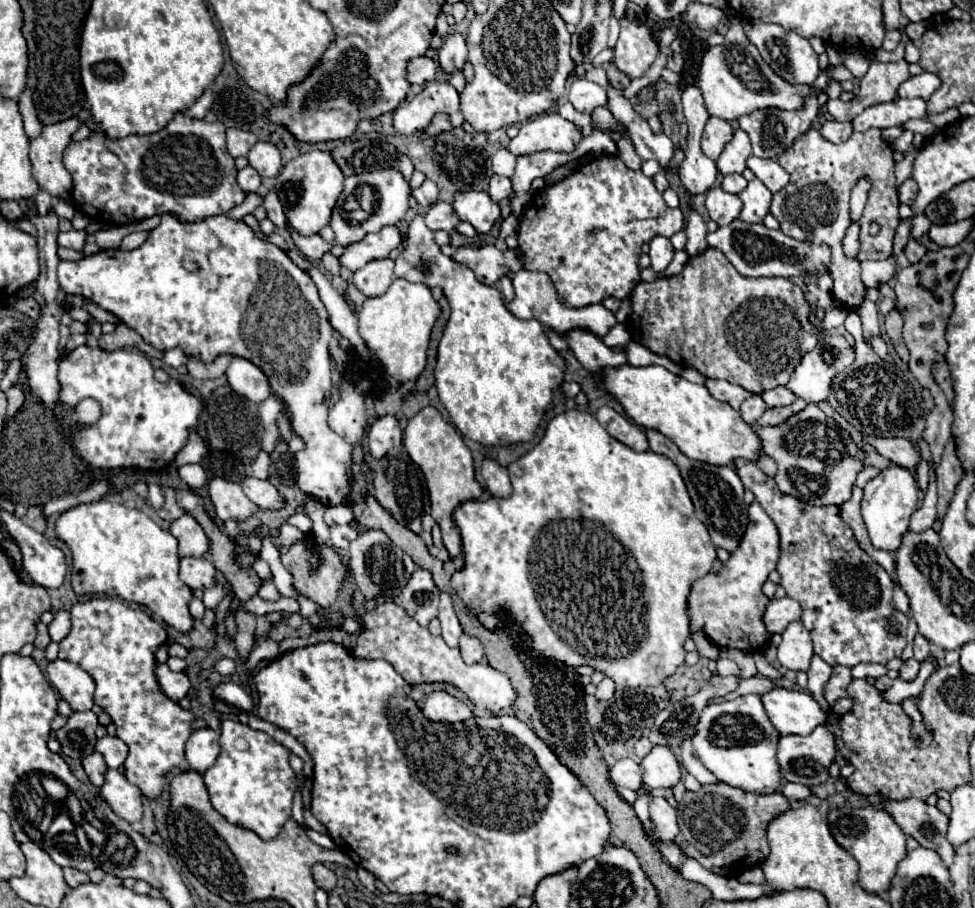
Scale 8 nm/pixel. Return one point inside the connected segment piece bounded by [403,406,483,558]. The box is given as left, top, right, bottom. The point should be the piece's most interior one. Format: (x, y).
(434, 444)

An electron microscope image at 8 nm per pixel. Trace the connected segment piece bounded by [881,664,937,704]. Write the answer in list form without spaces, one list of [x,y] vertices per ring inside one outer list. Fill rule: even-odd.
[[[921,664],[921,670],[919,670],[919,676],[915,678],[915,682],[905,682],[901,678],[893,680],[893,686],[887,688],[885,692],[881,692],[883,700],[885,702],[891,702],[891,704],[899,704],[905,696],[917,696],[917,692],[923,690],[923,684],[925,680],[931,676],[931,672],[935,672],[937,668],[929,668],[929,664]]]

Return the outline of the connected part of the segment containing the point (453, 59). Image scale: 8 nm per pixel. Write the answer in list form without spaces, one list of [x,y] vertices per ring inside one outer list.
[[[449,34],[443,46],[437,50],[437,62],[445,76],[451,76],[457,70],[463,70],[467,62],[467,44],[461,34]]]

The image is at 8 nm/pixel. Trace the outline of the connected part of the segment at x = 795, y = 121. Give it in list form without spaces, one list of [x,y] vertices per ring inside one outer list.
[[[813,92],[811,96],[805,98],[803,108],[799,110],[779,110],[779,108],[763,108],[763,110],[755,110],[751,114],[745,114],[739,118],[739,126],[749,134],[751,138],[751,146],[753,146],[753,154],[759,158],[777,158],[781,152],[785,152],[801,134],[805,134],[815,116],[819,112],[818,94]]]

